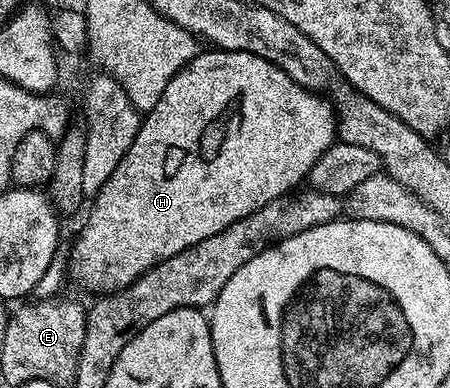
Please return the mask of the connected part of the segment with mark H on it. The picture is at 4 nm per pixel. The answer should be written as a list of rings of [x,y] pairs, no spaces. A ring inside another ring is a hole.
[[[219,49],[199,50],[198,55],[188,65],[184,65],[182,70],[168,81],[164,93],[160,93],[160,101],[142,115],[142,124],[136,133],[136,141],[128,145],[128,153],[116,165],[112,177],[104,181],[104,185],[99,189],[97,195],[93,196],[90,207],[90,216],[86,219],[86,224],[82,227],[82,232],[78,235],[78,240],[74,243],[74,252],[70,255],[70,275],[78,279],[82,287],[87,287],[94,293],[109,293],[119,291],[128,285],[132,285],[148,269],[152,269],[156,264],[168,261],[168,257],[176,257],[176,253],[184,253],[192,245],[212,237],[216,233],[226,231],[228,225],[248,217],[248,213],[256,213],[268,201],[276,201],[276,197],[291,194],[299,186],[298,182],[305,180],[310,174],[312,165],[326,152],[336,141],[336,111],[327,100],[321,99],[318,93],[306,87],[301,87],[292,80],[285,71],[276,65],[268,62],[264,57],[254,56],[248,52],[232,52]]]

